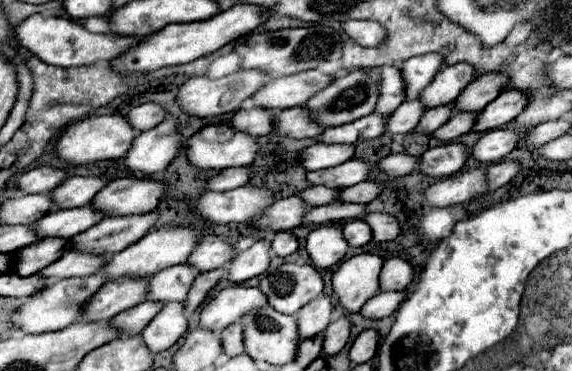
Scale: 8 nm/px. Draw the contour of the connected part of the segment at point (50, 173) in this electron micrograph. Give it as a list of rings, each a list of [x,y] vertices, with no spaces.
[[[39,166],[33,170],[27,170],[17,180],[19,194],[47,194],[57,184],[61,184],[67,178],[67,174],[59,168],[51,166]]]

